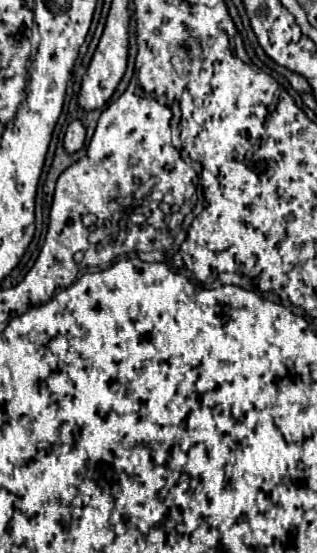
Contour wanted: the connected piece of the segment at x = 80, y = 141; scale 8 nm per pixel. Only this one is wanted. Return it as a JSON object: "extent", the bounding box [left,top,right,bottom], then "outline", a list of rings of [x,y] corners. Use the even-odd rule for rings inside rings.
{"extent":[63,120,85,154],"outline":[[[75,120],[75,122],[69,124],[69,128],[67,128],[67,132],[65,132],[63,146],[65,146],[65,150],[67,150],[69,154],[73,154],[73,152],[81,150],[83,144],[85,144],[85,128],[83,128],[83,124],[81,124],[79,120]]]}

